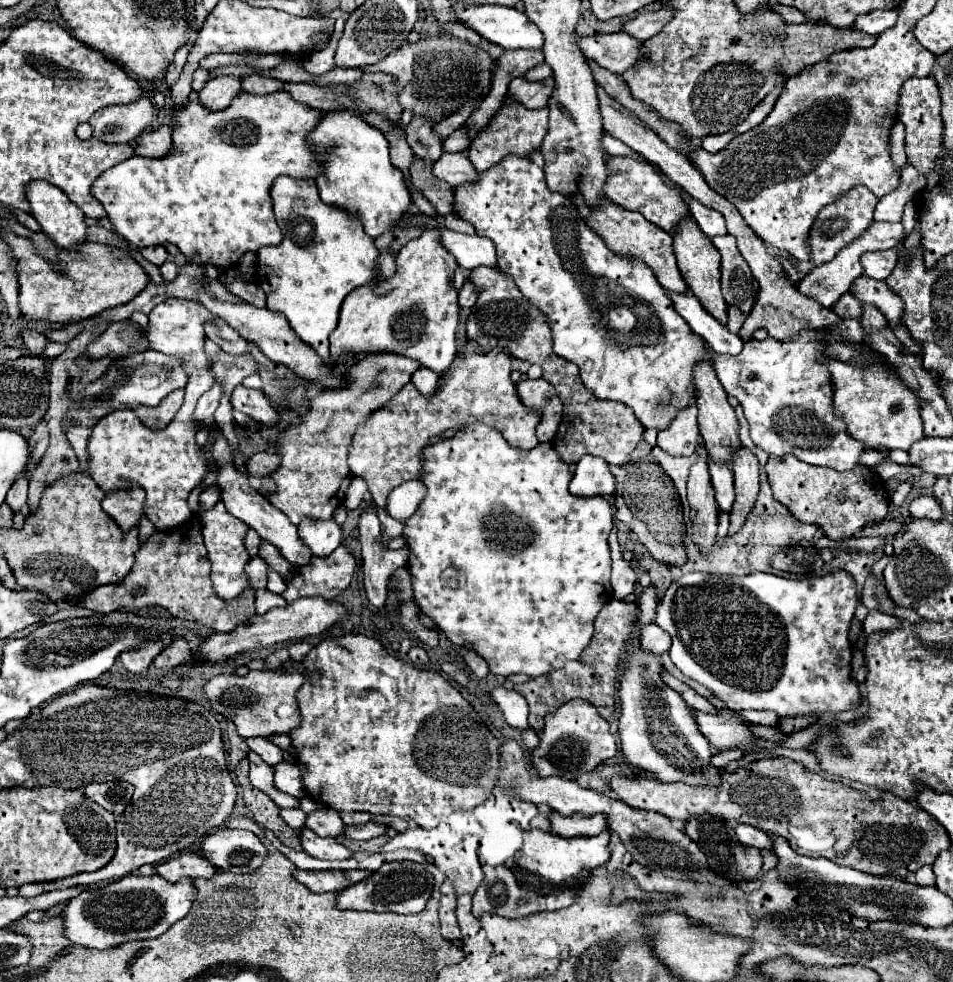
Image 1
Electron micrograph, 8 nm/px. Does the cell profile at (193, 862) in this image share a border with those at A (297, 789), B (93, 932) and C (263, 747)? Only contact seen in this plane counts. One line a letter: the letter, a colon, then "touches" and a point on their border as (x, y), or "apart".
A: apart
B: touches (176, 880)
C: apart

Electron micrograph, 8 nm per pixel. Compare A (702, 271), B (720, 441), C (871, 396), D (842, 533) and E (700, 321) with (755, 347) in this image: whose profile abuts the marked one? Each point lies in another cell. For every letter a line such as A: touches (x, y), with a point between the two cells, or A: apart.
A: apart
B: touches (717, 375)
C: touches (833, 411)
D: touches (814, 464)
E: touches (729, 355)

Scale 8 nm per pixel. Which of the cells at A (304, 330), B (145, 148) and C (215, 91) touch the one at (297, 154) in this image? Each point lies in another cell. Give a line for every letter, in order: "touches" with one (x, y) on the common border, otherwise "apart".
A: touches (273, 207)
B: touches (162, 156)
C: touches (217, 110)

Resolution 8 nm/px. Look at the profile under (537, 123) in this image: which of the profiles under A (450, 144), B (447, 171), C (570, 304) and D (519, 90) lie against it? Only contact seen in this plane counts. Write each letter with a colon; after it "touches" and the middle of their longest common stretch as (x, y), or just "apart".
A: touches (471, 143)
B: touches (472, 163)
C: touches (507, 156)
D: touches (525, 106)

